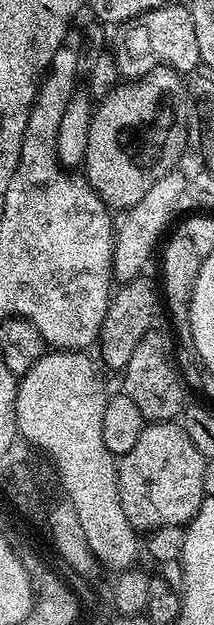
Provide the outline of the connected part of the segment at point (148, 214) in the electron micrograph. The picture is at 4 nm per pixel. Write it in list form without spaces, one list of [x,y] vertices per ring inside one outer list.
[[[166,175],[144,195],[143,199],[123,214],[124,219],[119,222],[115,234],[113,251],[115,282],[123,285],[141,274],[143,270],[141,268],[147,263],[157,243],[159,246],[162,236],[179,216],[184,193],[182,183],[182,178]]]

